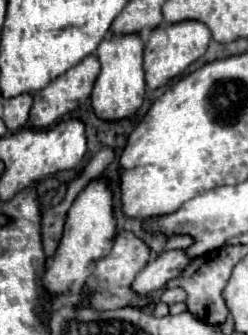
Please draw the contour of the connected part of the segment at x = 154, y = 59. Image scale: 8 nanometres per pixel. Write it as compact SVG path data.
M184 20L178 24L164 24L154 30L150 30L146 48L144 48L144 72L146 72L146 84L148 88L156 90L158 86L166 84L174 76L182 74L192 62L196 62L208 48L210 42L210 30L206 24L198 20Z

